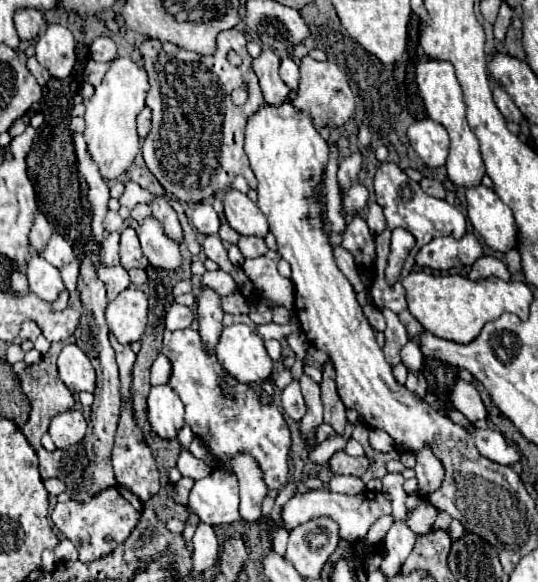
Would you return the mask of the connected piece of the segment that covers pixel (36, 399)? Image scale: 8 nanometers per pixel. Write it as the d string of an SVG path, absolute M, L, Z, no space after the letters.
M52 342L52 348L42 356L42 360L38 364L30 364L26 366L20 374L18 374L18 380L20 380L20 388L22 392L26 394L26 398L30 400L32 404L32 412L30 412L30 420L22 426L22 432L24 436L28 438L28 442L32 444L34 450L40 450L42 444L40 444L40 438L42 434L48 430L48 424L50 420L60 414L60 412L66 412L74 406L74 396L72 392L64 386L64 382L58 378L58 370L56 370L56 358L62 350L64 342Z

